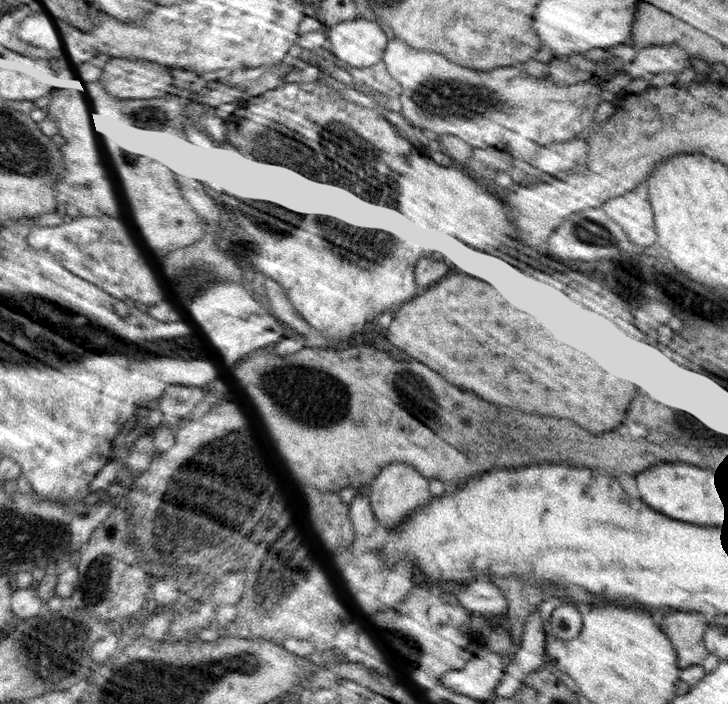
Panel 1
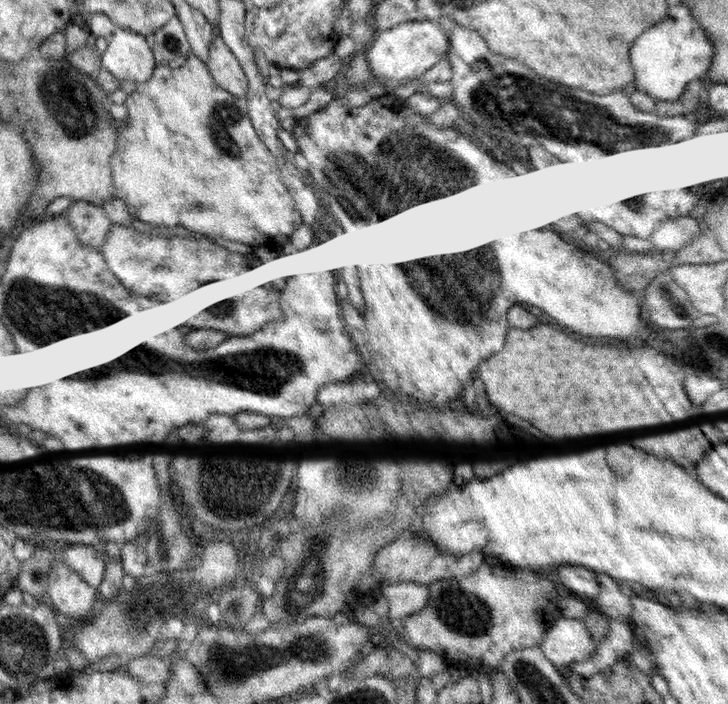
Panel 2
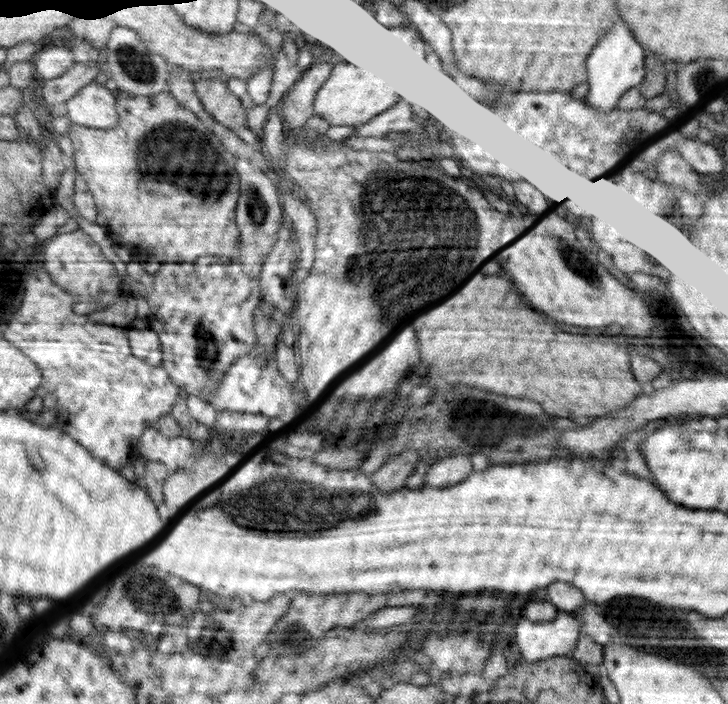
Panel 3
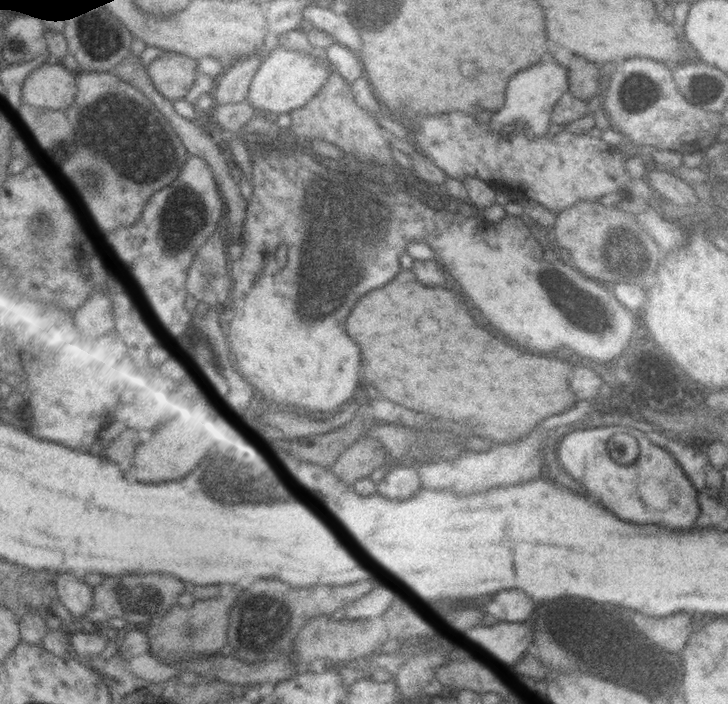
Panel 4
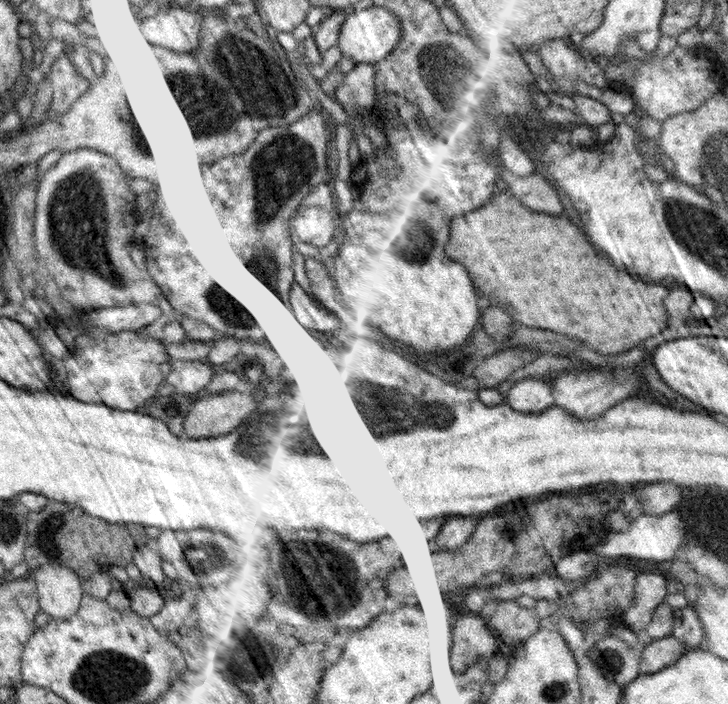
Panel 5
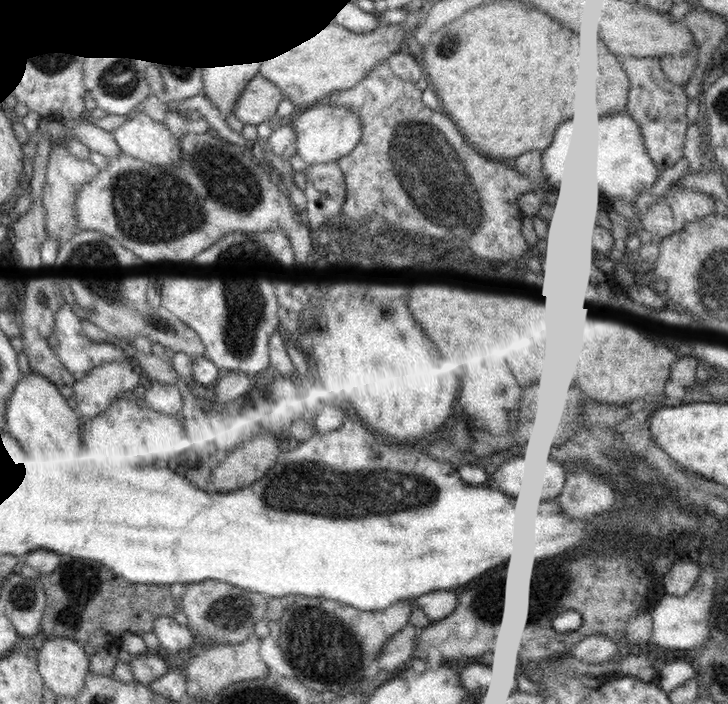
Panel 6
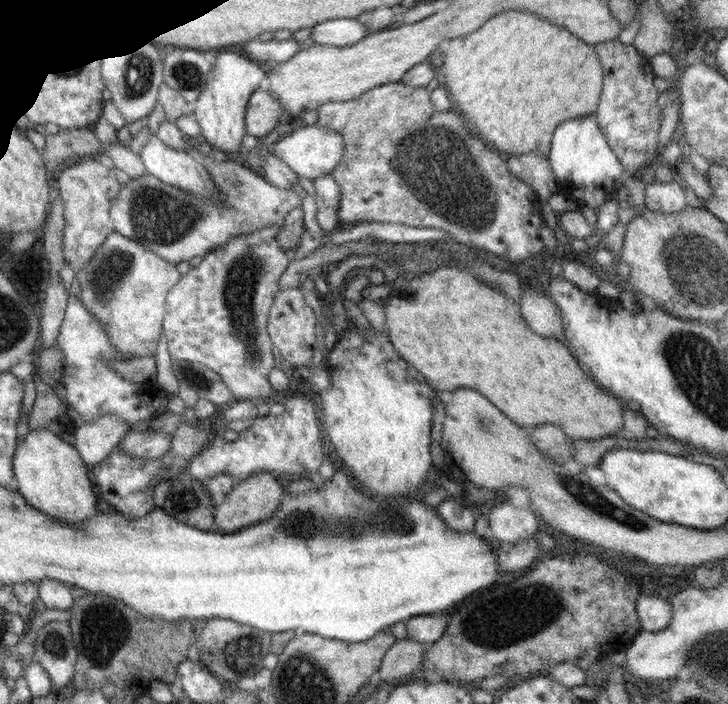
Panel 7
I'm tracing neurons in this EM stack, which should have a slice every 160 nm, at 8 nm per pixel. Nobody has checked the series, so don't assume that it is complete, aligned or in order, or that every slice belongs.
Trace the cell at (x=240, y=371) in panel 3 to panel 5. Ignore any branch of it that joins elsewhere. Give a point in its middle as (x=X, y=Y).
(x=312, y=317)

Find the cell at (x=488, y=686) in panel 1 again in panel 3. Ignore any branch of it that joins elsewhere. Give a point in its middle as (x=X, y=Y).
(x=534, y=642)

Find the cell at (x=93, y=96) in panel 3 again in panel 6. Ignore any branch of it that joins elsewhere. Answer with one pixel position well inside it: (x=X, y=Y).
(x=153, y=143)

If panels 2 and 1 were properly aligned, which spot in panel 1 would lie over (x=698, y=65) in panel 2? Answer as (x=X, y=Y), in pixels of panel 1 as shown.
(x=605, y=29)

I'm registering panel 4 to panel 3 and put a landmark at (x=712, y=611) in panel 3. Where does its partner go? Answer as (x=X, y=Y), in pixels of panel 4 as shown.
(x=652, y=618)

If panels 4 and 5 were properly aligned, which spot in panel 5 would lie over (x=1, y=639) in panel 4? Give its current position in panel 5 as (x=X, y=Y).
(x=63, y=582)

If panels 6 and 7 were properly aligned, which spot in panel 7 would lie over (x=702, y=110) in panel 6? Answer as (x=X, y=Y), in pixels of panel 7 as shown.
(x=672, y=98)

